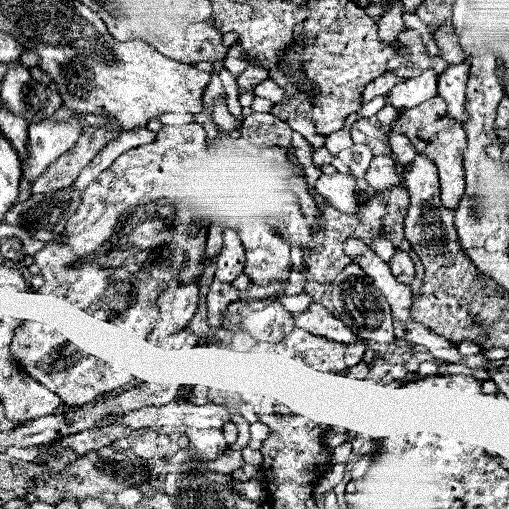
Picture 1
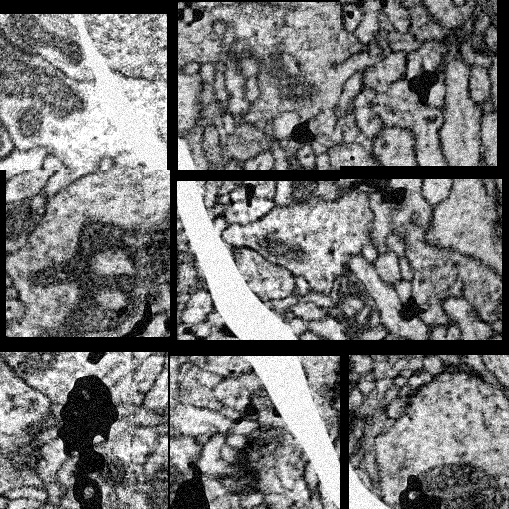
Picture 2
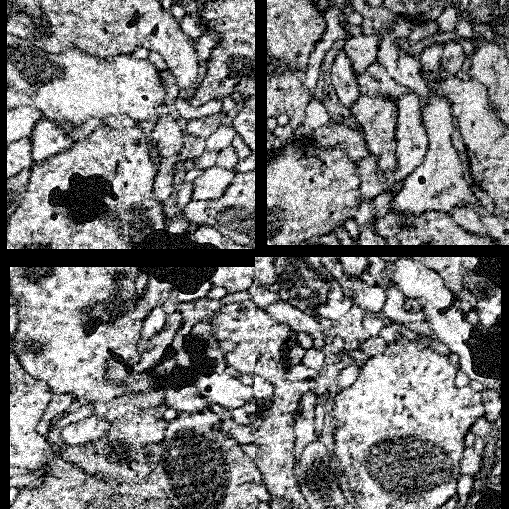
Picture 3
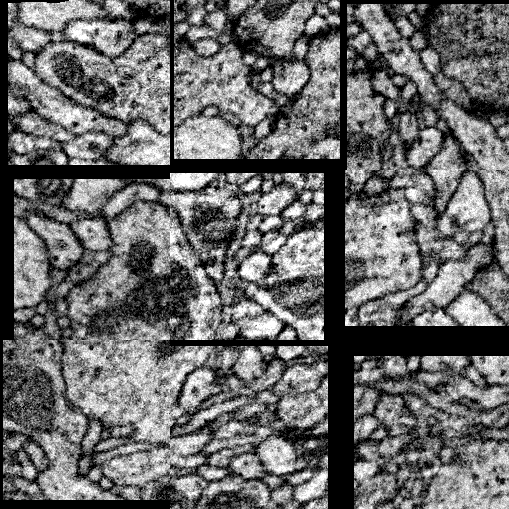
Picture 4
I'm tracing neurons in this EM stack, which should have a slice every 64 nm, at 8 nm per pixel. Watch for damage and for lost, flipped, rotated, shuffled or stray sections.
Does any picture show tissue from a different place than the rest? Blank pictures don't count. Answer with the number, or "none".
none

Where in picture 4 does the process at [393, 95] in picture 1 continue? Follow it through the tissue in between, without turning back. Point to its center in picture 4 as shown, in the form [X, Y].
[429, 142]

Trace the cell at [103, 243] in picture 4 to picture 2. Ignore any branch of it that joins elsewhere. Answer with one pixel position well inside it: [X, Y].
[32, 182]

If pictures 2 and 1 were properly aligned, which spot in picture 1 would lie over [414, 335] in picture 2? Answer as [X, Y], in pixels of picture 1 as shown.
[429, 343]

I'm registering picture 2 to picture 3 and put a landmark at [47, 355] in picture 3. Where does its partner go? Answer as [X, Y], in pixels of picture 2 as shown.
[50, 370]

